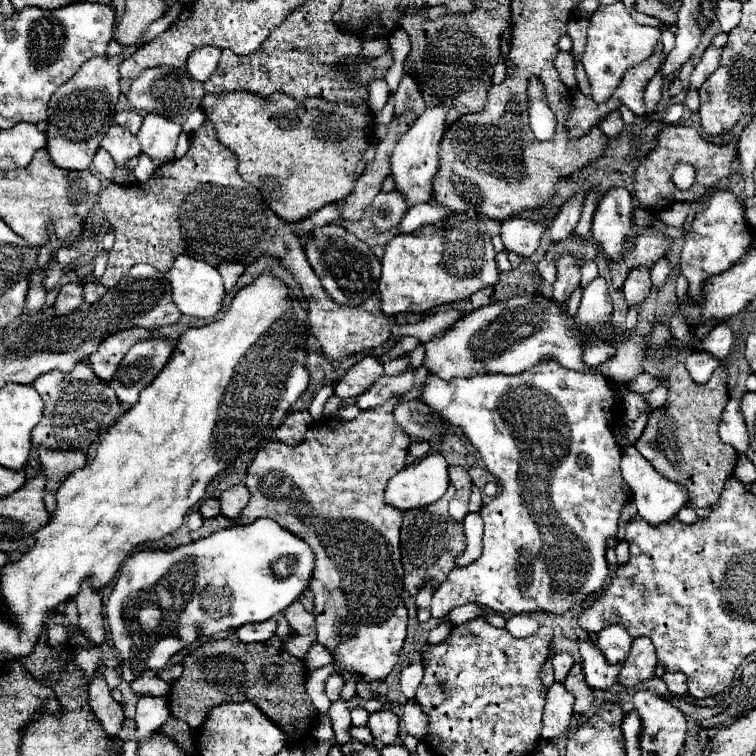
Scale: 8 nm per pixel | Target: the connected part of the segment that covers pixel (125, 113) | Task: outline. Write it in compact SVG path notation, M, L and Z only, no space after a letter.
M122 110L122 112L116 112L114 120L116 120L120 126L126 126L130 132L138 134L144 118L142 118L142 112L138 112L138 110Z

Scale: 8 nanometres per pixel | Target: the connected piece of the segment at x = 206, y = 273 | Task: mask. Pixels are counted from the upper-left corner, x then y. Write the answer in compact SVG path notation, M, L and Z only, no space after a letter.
M178 256L174 266L170 268L170 284L172 284L172 300L182 314L194 318L212 318L222 310L226 290L220 272L214 266L194 260L190 256Z

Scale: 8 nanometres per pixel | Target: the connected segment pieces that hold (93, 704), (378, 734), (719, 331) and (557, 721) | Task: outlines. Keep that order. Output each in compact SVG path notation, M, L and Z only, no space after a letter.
M94 674L88 694L90 694L90 708L98 716L106 734L110 734L112 738L118 738L118 732L120 732L122 722L124 722L124 710L110 696L110 688L108 688L106 680L102 676Z
M380 710L370 714L368 724L366 724L374 736L374 740L380 746L386 744L396 744L398 740L398 716L390 710Z
M718 324L704 340L696 344L696 348L704 348L714 354L718 360L724 360L732 346L732 328L728 324Z
M554 682L546 694L542 738L552 740L566 732L572 718L572 706L574 706L574 696L560 682Z

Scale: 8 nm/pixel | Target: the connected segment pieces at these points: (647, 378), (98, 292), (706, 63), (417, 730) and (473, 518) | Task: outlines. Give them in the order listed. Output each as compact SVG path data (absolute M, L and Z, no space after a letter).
M642 372L642 376L636 376L634 378L634 384L630 384L630 392L636 392L636 394L646 394L650 390L654 390L658 384L658 380L652 376L652 374L646 374Z
M88 282L88 284L84 284L84 298L86 298L86 302L96 302L102 294L106 292L106 288L102 286L102 284L98 284L98 282Z
M708 46L702 60L698 62L698 66L694 68L692 76L690 76L690 86L692 88L700 88L700 84L718 68L720 64L720 58L722 58L722 48L718 46Z
M408 700L406 706L403 706L404 716L403 722L408 734L414 734L418 740L426 740L426 726L428 726L428 718L426 714L420 710L420 706L414 700Z
M466 514L464 518L464 534L466 534L466 550L462 554L462 558L456 560L456 566L468 566L474 560L478 560L480 552L482 552L482 516L480 514Z

